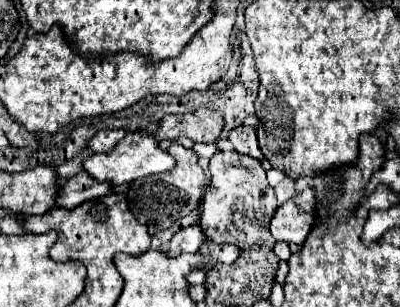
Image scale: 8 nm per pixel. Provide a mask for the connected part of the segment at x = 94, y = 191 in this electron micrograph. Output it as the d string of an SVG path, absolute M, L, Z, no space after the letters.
M81 171L75 177L71 177L65 185L61 185L57 205L65 207L65 209L75 209L83 201L103 197L107 193L111 193L111 183L93 181L93 177L89 177L85 171Z

